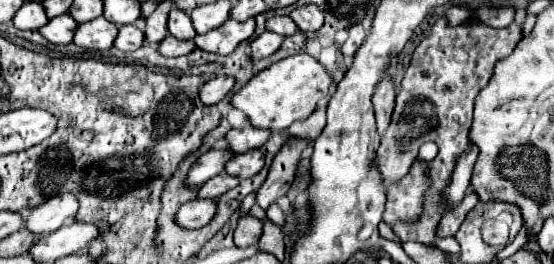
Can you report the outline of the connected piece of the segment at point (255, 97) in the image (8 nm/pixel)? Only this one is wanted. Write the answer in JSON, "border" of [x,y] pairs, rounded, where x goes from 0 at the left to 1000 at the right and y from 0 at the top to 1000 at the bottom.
{"border":[[[558,205],[518,212],[457,288],[421,371],[417,394],[446,432],[457,477],[478,492],[514,492],[532,455],[547,455],[569,424],[572,386],[594,356],[597,280]]]}

